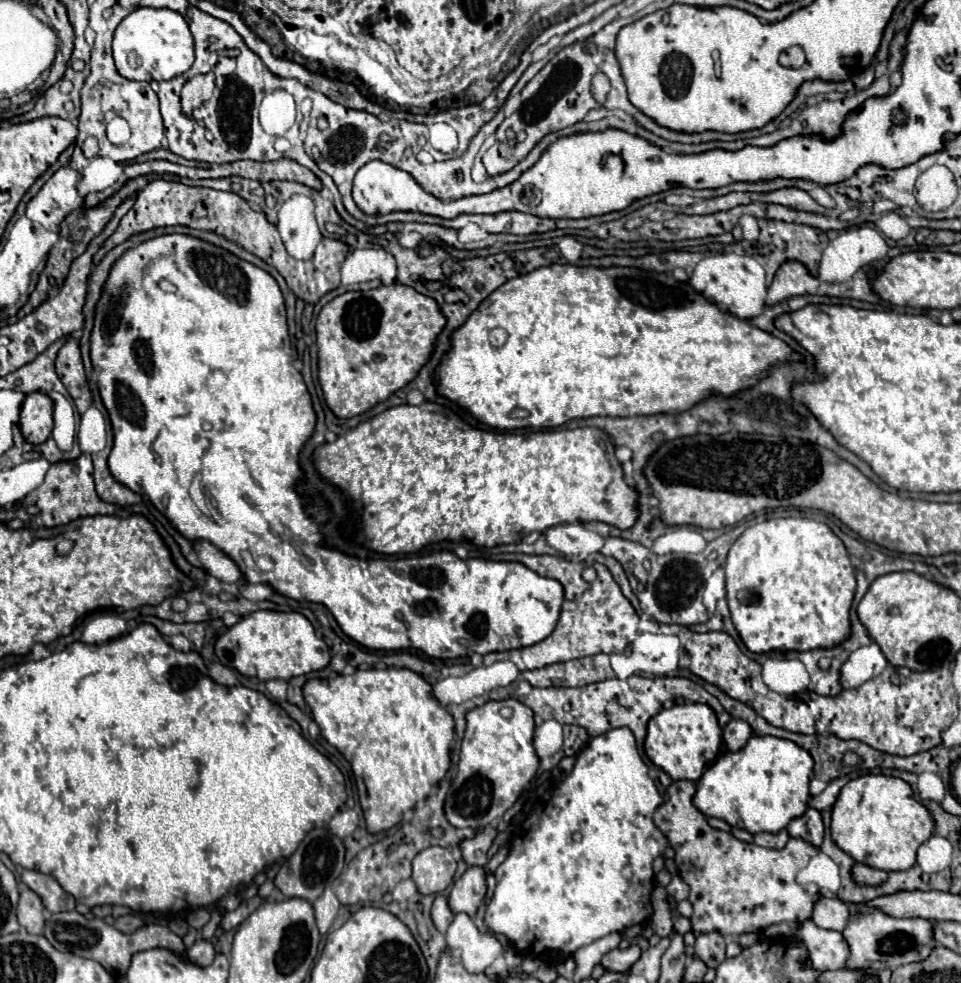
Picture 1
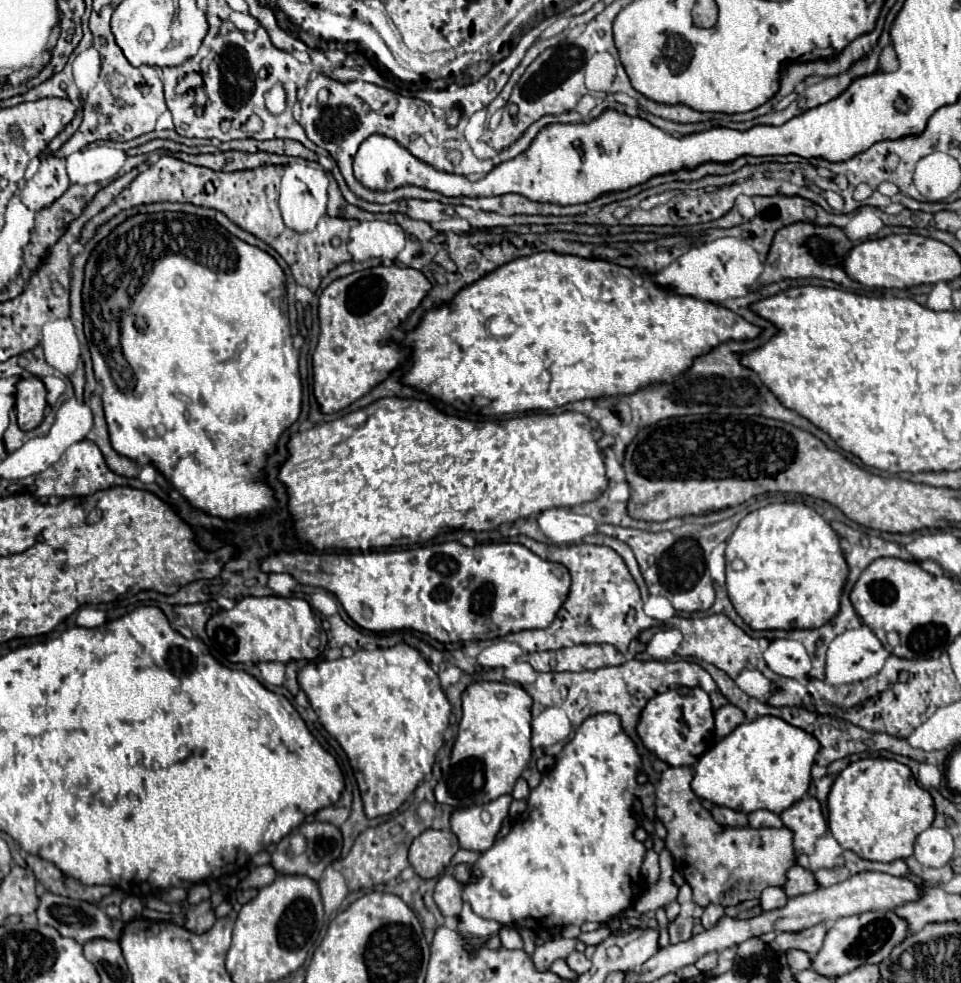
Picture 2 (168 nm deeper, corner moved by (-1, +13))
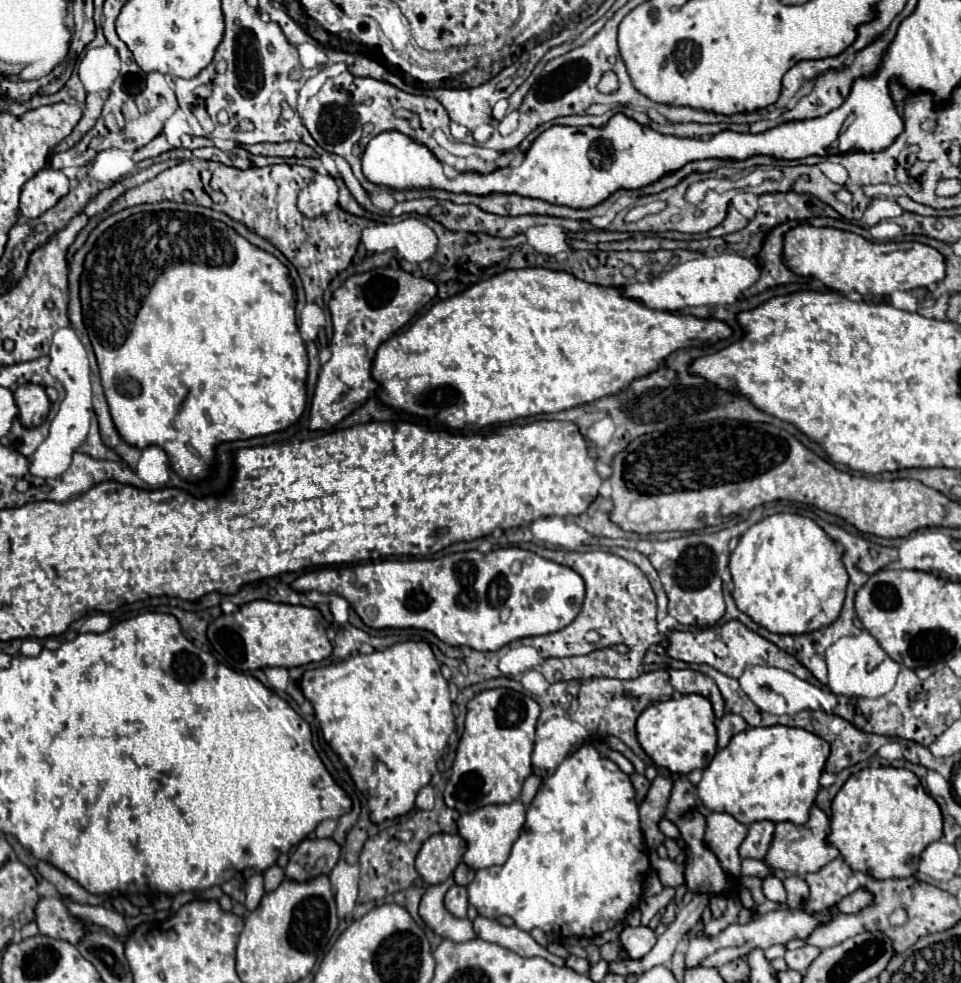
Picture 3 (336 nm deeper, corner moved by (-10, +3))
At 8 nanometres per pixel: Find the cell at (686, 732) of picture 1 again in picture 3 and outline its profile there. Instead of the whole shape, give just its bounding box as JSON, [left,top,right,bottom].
[636,694,716,774]

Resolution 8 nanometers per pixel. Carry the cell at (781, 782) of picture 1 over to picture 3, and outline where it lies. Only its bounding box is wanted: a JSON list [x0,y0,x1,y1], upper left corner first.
[698,724,830,826]

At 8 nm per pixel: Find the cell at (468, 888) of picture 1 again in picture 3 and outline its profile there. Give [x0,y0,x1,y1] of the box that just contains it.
[454,862,474,886]

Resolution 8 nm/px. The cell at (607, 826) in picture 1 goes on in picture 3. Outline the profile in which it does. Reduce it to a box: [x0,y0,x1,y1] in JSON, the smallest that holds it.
[468,744,650,938]

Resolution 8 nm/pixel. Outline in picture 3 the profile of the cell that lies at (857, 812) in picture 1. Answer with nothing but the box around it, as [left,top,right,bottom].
[828,766,942,880]

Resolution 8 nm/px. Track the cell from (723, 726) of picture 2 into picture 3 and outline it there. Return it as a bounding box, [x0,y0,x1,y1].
[718,714,748,750]

